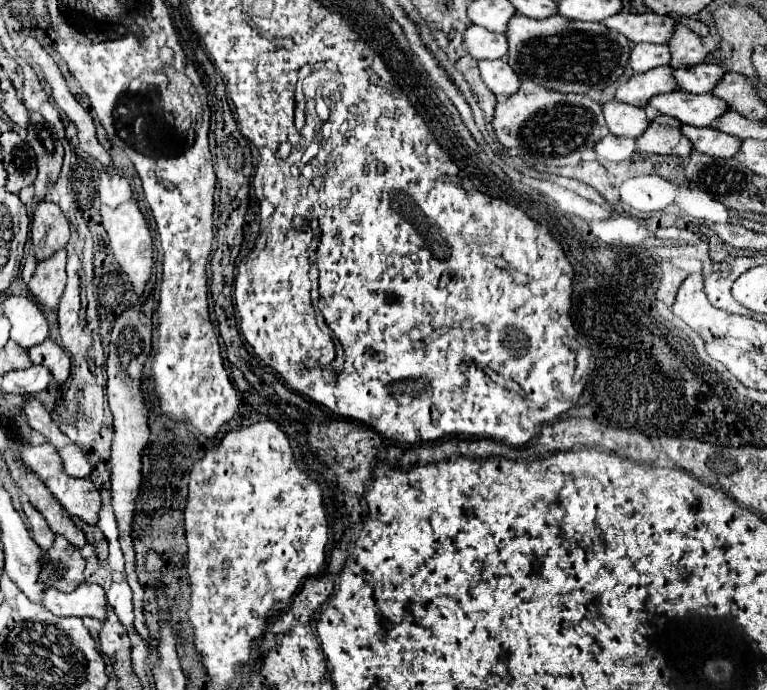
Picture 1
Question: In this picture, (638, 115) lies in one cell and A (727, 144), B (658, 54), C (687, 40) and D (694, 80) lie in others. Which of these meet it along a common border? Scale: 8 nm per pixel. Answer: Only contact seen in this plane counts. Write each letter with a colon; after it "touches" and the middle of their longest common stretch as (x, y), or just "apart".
A: apart
B: apart
C: apart
D: apart

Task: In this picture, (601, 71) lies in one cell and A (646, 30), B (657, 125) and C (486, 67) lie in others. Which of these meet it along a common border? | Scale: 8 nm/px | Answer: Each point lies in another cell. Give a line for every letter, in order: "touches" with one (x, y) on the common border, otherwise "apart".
A: touches (615, 32)
B: apart
C: touches (512, 69)

